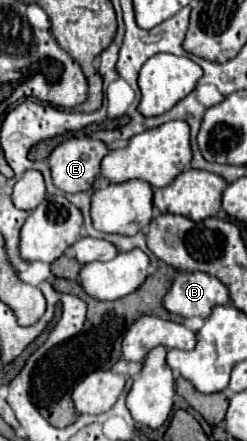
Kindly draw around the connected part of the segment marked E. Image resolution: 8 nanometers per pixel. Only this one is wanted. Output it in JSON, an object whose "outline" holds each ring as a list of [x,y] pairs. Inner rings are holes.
{"outline":[[[74,136],[50,154],[50,170],[56,188],[68,194],[90,190],[100,176],[102,158],[110,148],[102,140],[88,136]]]}

